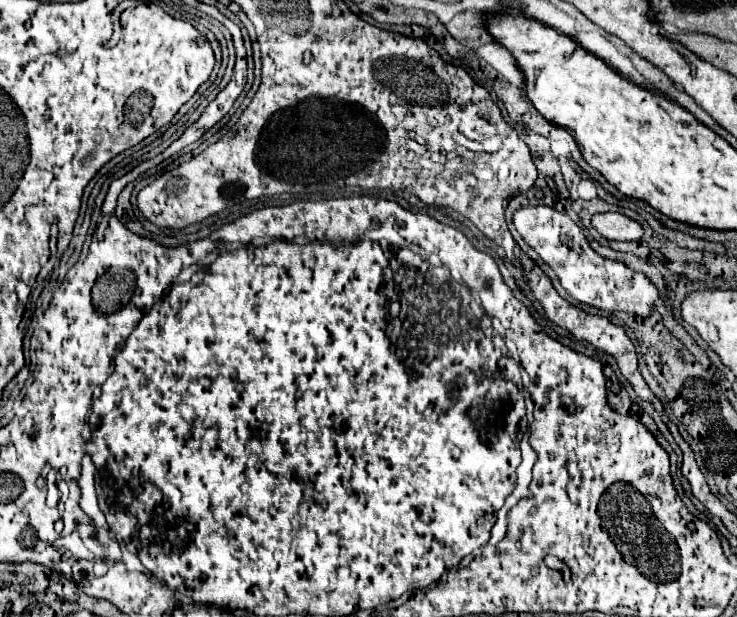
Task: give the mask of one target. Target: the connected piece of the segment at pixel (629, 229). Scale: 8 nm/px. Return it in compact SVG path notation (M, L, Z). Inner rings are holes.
M604 212L592 216L592 226L602 234L606 240L618 240L618 242L632 242L640 240L644 230L638 222L630 220L624 214L618 212Z

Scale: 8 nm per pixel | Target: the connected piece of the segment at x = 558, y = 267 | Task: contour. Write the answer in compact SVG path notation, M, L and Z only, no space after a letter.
M528 206L528 208L518 208L512 220L520 236L558 274L560 284L574 300L606 312L624 310L644 318L652 312L654 300L658 298L658 290L654 288L654 284L644 274L630 270L626 264L616 260L606 260L600 254L596 254L590 248L582 228L564 212L558 212L550 206Z

